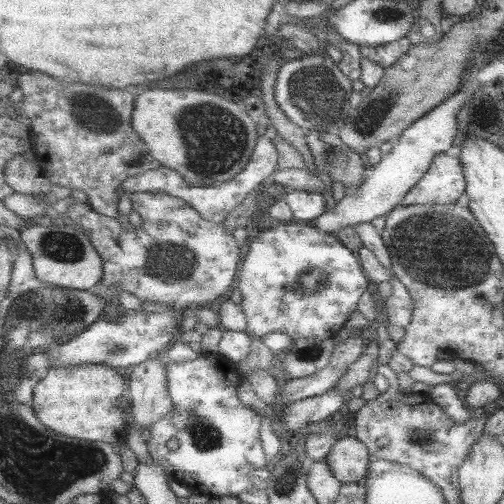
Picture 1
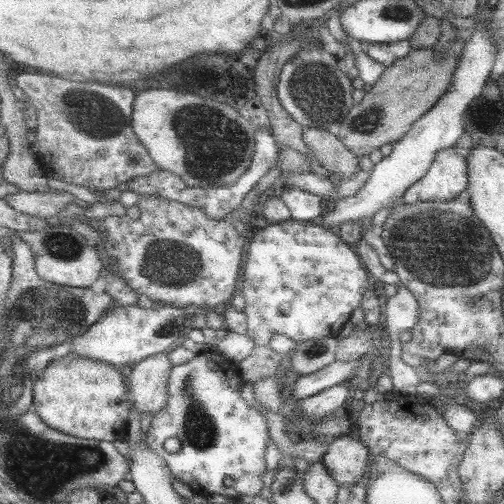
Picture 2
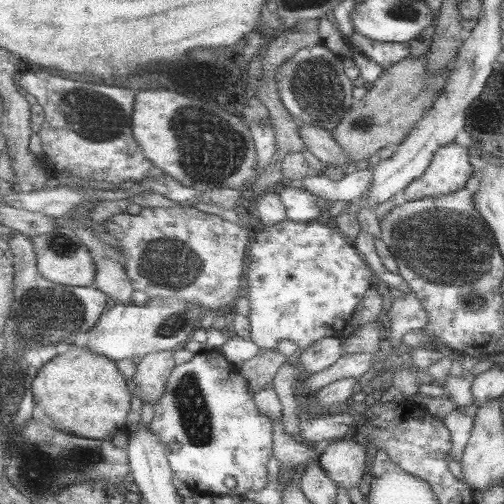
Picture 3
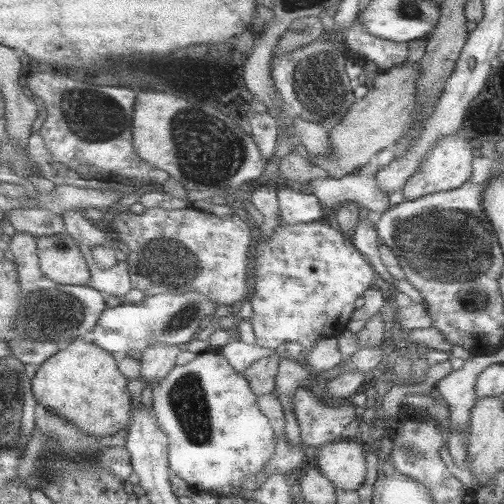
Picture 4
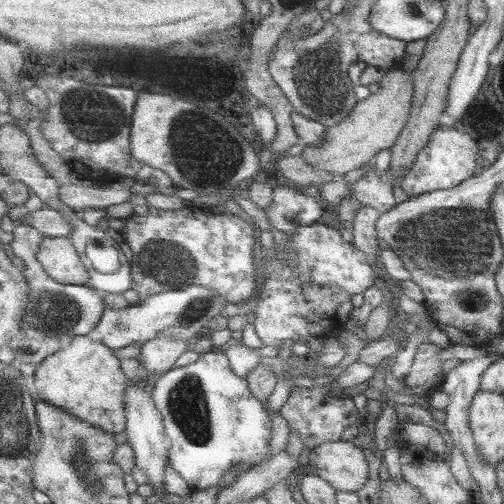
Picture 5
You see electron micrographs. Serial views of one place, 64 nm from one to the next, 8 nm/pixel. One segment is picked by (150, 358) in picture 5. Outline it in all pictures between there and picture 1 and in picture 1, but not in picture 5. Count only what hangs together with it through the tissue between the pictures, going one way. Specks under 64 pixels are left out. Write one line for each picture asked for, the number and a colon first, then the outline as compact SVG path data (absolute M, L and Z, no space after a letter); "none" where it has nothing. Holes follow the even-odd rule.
1: M153 358L133 368L127 396L133 404L133 422L139 432L151 430L157 422L175 412L167 380L167 362Z
2: M167 354L151 356L137 366L133 366L129 374L129 386L131 386L131 402L137 406L137 410L147 414L163 412L171 402L171 372L173 362Z
3: M177 350L153 352L139 362L133 382L137 384L139 398L143 400L143 404L155 406L167 394L167 382L171 380L173 370L177 368L175 352Z
4: M163 342L149 346L149 350L143 352L141 358L141 380L151 386L151 392L175 370L179 354L185 350L185 346L167 346Z

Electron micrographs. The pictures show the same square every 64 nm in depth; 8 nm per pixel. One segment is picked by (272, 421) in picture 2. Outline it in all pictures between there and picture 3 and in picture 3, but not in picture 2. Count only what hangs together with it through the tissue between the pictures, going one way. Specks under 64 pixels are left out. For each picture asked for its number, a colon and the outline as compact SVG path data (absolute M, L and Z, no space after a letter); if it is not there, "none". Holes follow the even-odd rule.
3: M277 422L275 430L273 430L273 438L275 438L275 456L283 464L283 470L287 470L287 472L291 468L297 468L299 464L303 466L305 462L321 460L321 454L311 444L295 442L295 438L285 432L283 422Z

